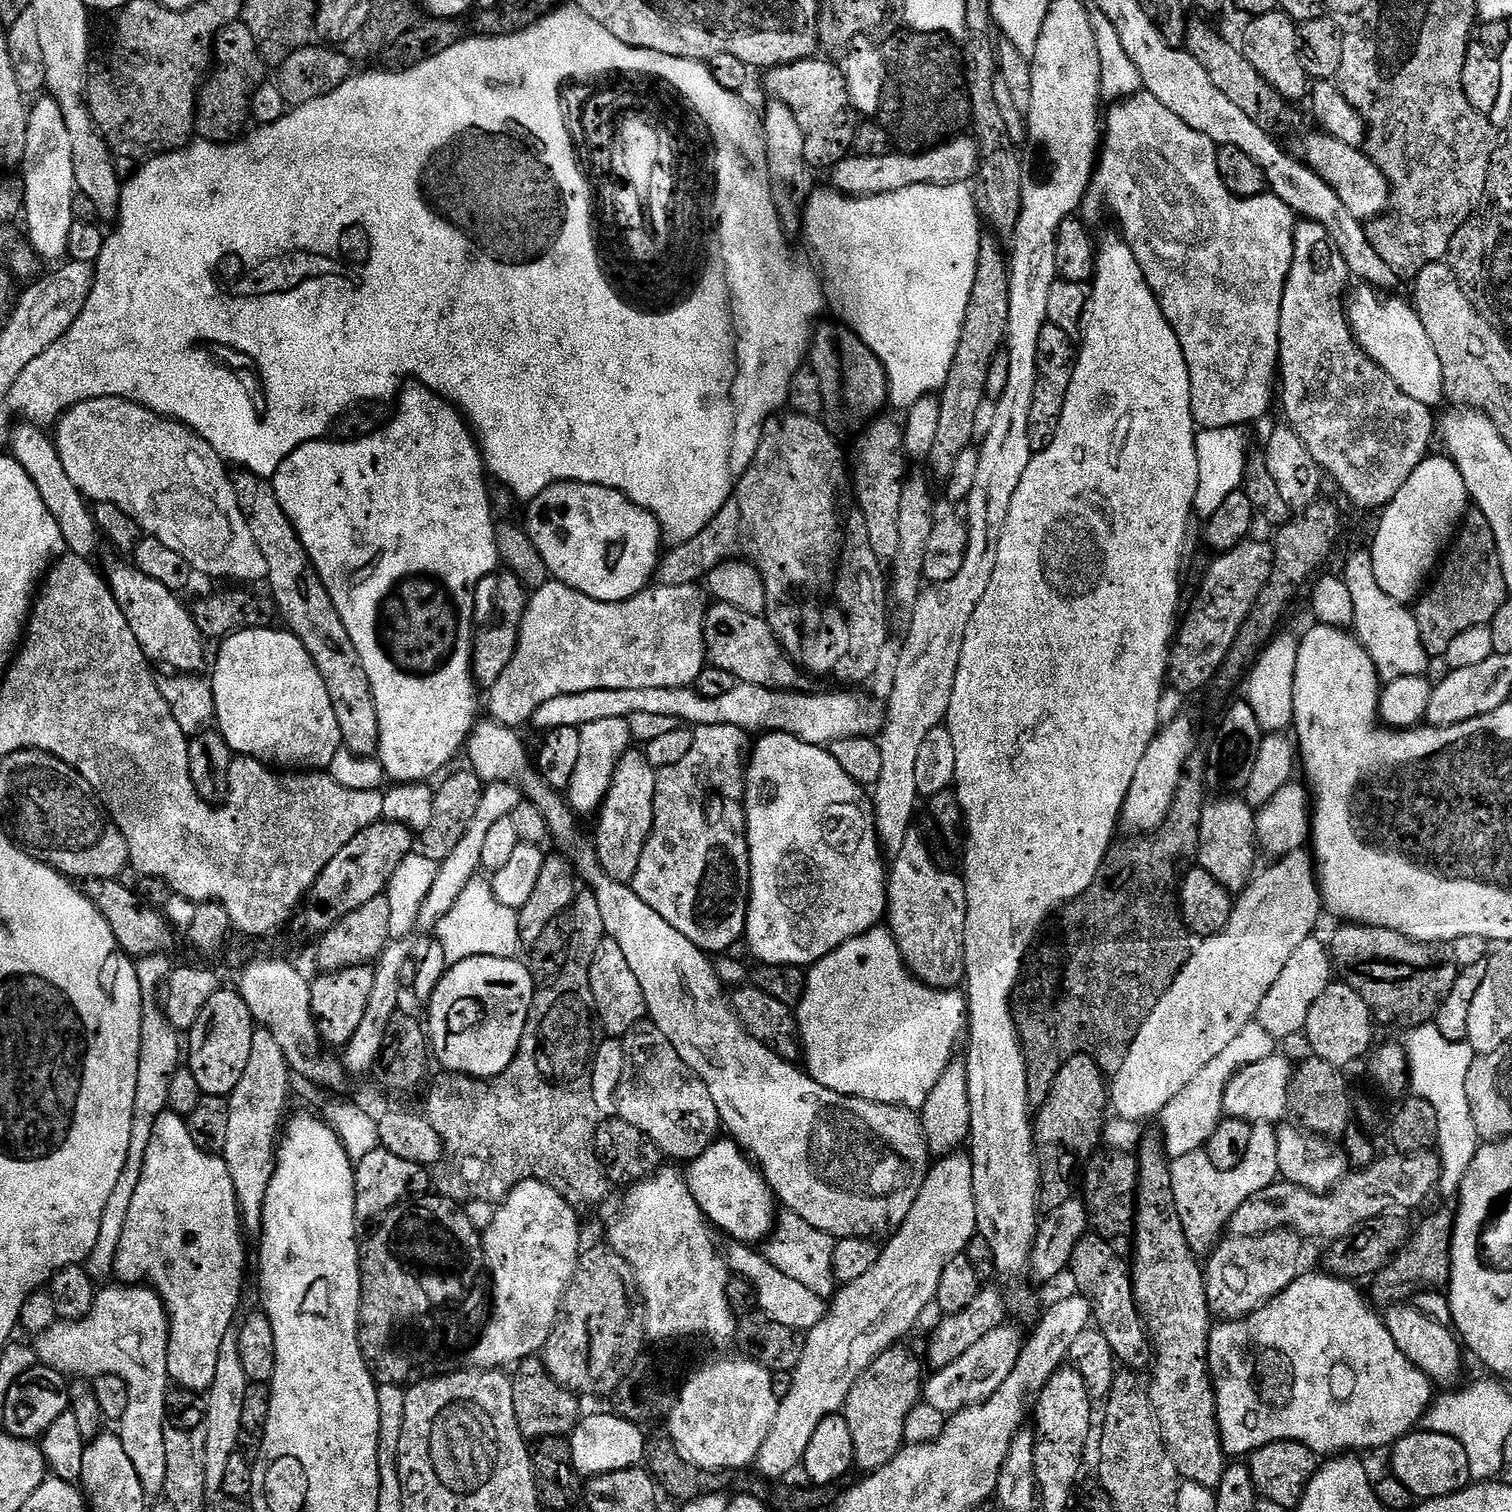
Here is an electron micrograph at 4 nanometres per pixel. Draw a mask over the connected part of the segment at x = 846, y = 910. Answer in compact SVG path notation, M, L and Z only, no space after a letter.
M765 732L760 740L751 745L750 755L744 769L744 813L748 831L748 853L750 854L750 890L748 891L748 917L744 927L743 939L748 940L748 948L762 964L774 966L798 966L804 968L817 964L826 954L838 950L850 938L858 938L871 928L877 927L885 919L888 911L888 881L886 879L886 860L882 855L879 840L876 839L876 819L872 813L869 793L855 784L838 766L827 747L807 744L785 732Z

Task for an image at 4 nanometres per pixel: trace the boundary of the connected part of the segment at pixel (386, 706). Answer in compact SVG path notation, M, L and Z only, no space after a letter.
M419 382L409 383L399 393L399 400L400 405L397 406L396 412L394 408L394 415L379 432L361 440L346 440L335 442L336 444L331 444L331 439L328 438L311 440L310 443L294 450L280 463L280 468L275 476L271 477L270 483L272 489L276 491L282 510L286 510L286 518L290 518L306 554L312 559L317 574L322 578L342 618L342 626L346 626L346 634L350 634L350 642L354 642L354 650L358 650L358 658L368 675L378 710L380 727L378 759L384 768L384 775L396 784L419 784L431 781L431 776L439 777L445 771L443 768L459 752L461 755L473 728L478 723L476 711L479 708L481 711L482 704L481 701L480 704L476 701L478 685L472 678L474 639L472 623L476 620L475 588L479 586L480 580L486 579L488 575L491 577L497 571L498 557L496 524L490 499L490 484L486 479L484 457L467 419L461 415L455 404L448 403L444 397L437 396Z

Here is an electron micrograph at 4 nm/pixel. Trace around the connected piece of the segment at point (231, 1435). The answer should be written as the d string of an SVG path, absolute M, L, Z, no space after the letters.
M228 1331L226 1338L222 1342L222 1350L218 1350L218 1367L214 1369L214 1380L210 1382L208 1391L206 1393L206 1403L204 1406L204 1425L208 1428L206 1430L206 1446L204 1447L204 1471L202 1473L202 1480L205 1485L208 1484L213 1490L219 1489L220 1483L222 1482L222 1473L226 1471L226 1462L230 1459L231 1456L238 1451L238 1445L240 1442L240 1423L242 1422L242 1398L246 1398L246 1390L249 1386L249 1378L246 1374L246 1370L242 1370L242 1360L238 1358L238 1342L236 1341L235 1331Z

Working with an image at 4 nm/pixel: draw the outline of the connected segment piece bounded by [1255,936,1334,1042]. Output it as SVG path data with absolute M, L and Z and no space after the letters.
M1316 936L1302 942L1301 946L1298 946L1294 954L1290 956L1290 961L1282 970L1278 981L1271 987L1269 994L1266 994L1259 1004L1256 1023L1278 1042L1294 1034L1299 1035L1304 1029L1310 1007L1318 1000L1326 986L1332 982L1333 974L1334 969L1327 945L1325 943L1323 945Z

